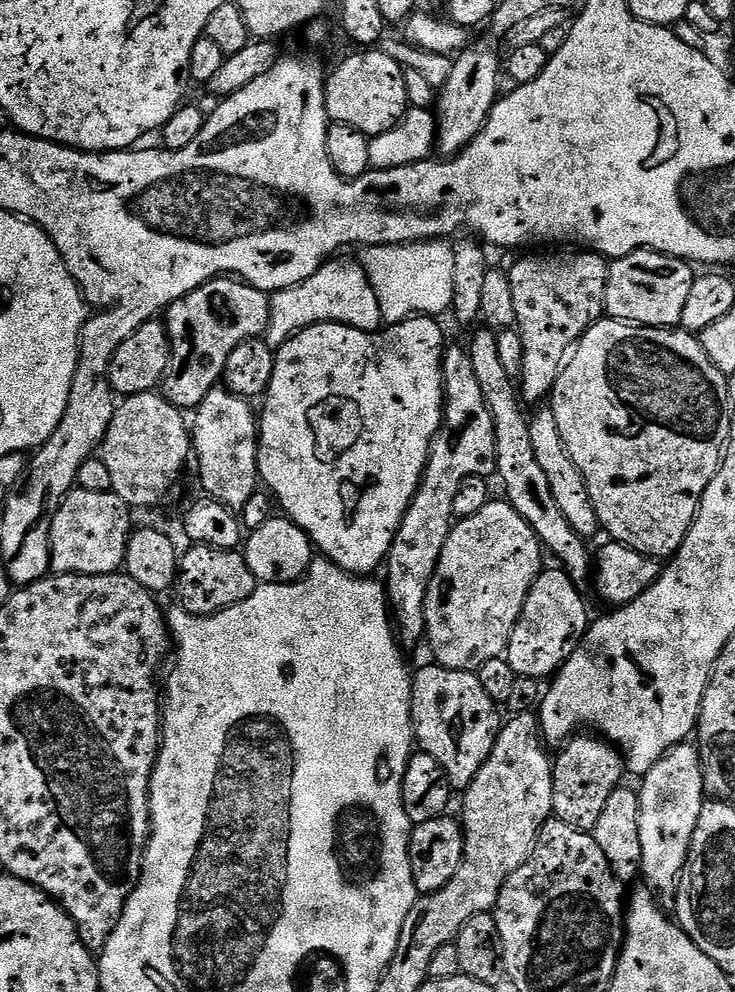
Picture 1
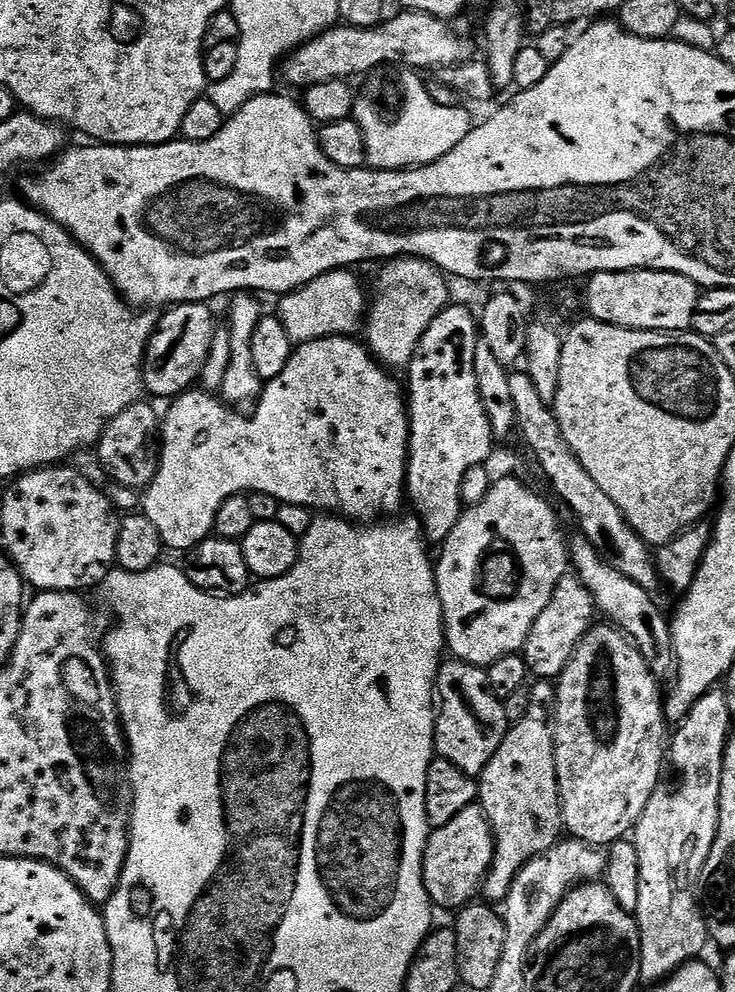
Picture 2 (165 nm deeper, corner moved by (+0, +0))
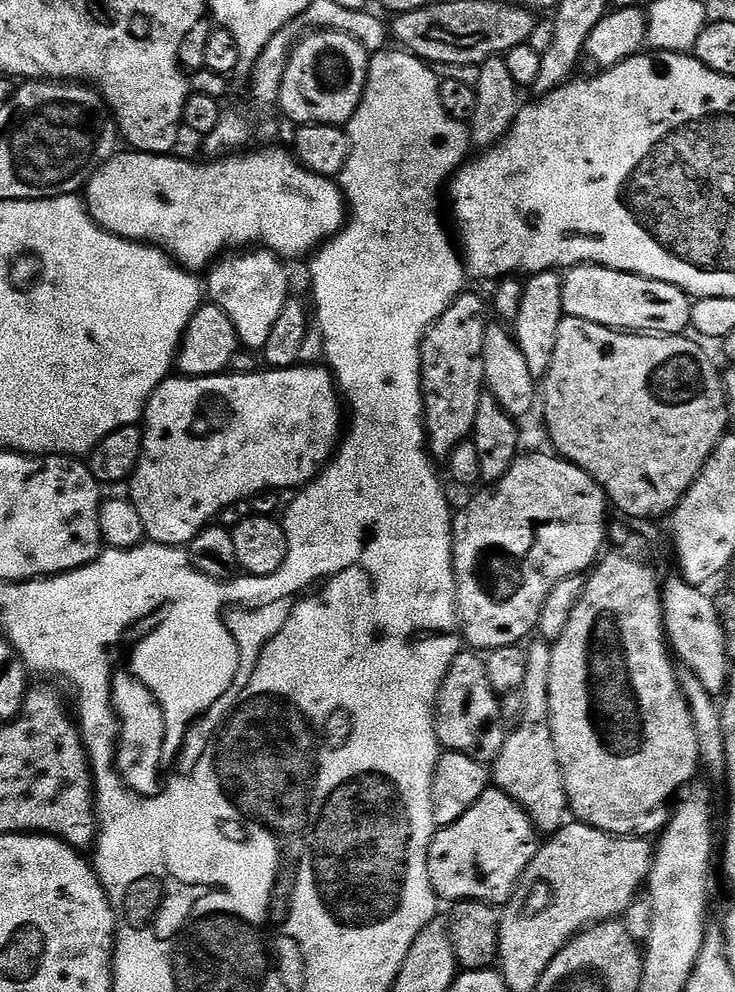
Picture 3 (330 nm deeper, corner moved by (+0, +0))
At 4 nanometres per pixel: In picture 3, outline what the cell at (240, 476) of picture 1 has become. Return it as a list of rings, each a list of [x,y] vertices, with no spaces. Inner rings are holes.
[[[248,250],[243,254],[232,254],[221,259],[211,265],[207,273],[207,299],[222,310],[226,310],[245,349],[264,349],[266,341],[270,338],[270,330],[274,330],[274,322],[277,322],[278,316],[290,301],[288,272],[284,267],[285,261],[275,252]]]

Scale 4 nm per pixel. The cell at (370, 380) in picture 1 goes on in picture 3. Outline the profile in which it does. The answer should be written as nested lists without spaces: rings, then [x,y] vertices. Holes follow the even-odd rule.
[[[315,363],[263,371],[245,376],[169,378],[154,390],[142,421],[144,449],[140,464],[130,480],[130,499],[138,514],[142,514],[149,541],[191,545],[193,538],[234,502],[269,490],[299,490],[312,483],[331,461],[342,436],[342,400],[331,371]]]

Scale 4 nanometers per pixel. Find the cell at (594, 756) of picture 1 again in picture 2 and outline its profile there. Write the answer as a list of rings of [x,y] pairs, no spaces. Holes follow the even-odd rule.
[[[608,622],[593,623],[592,629],[585,634],[582,642],[574,650],[574,654],[564,673],[559,676],[557,684],[560,685],[556,688],[554,739],[556,742],[556,773],[558,774],[558,790],[560,791],[562,828],[571,839],[597,846],[607,846],[613,844],[615,840],[625,839],[635,829],[636,824],[642,818],[642,810],[646,810],[646,802],[650,802],[654,790],[661,787],[660,771],[666,768],[666,753],[670,748],[670,721],[664,714],[662,688],[655,674],[650,670],[650,666],[646,666],[646,658],[642,658],[642,654],[636,649],[635,644],[619,628]]]

